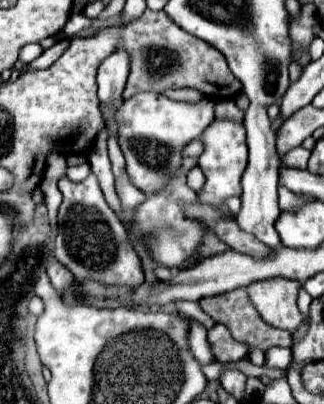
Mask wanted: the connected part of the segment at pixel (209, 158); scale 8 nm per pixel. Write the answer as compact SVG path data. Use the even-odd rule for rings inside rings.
M216 118L200 136L204 144L204 152L198 156L198 168L206 174L206 184L198 192L198 200L202 204L210 204L216 208L222 208L228 214L228 208L224 204L230 196L242 196L240 178L248 164L248 146L246 146L246 130L242 122L232 122L226 118Z

